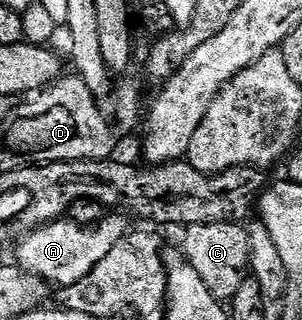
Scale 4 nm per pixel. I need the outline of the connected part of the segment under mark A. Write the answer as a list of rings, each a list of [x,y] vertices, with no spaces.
[[[118,215],[108,216],[89,226],[73,223],[69,219],[59,219],[47,225],[38,226],[16,243],[19,243],[16,247],[17,266],[27,276],[40,277],[60,285],[59,287],[76,284],[89,275],[94,266],[104,259],[117,241],[126,234],[126,227],[122,221],[124,219]]]

